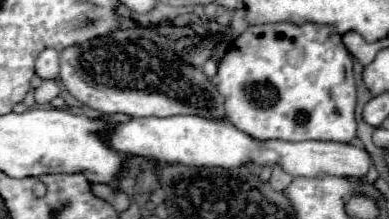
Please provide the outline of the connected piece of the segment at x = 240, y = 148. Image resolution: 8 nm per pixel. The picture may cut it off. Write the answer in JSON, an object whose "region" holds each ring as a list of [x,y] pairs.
{"region":[[[171,115],[171,117],[141,117],[131,119],[127,123],[113,123],[115,129],[109,133],[109,145],[123,153],[123,155],[139,155],[139,157],[159,157],[165,163],[179,163],[189,167],[221,167],[221,169],[233,169],[233,167],[245,167],[245,165],[279,165],[285,173],[293,177],[321,177],[321,175],[333,175],[333,177],[365,177],[371,167],[371,157],[365,149],[345,145],[345,143],[333,143],[333,141],[301,141],[301,143],[289,143],[289,141],[257,141],[251,135],[245,135],[237,127],[233,127],[227,119],[209,119],[201,115]]]}

